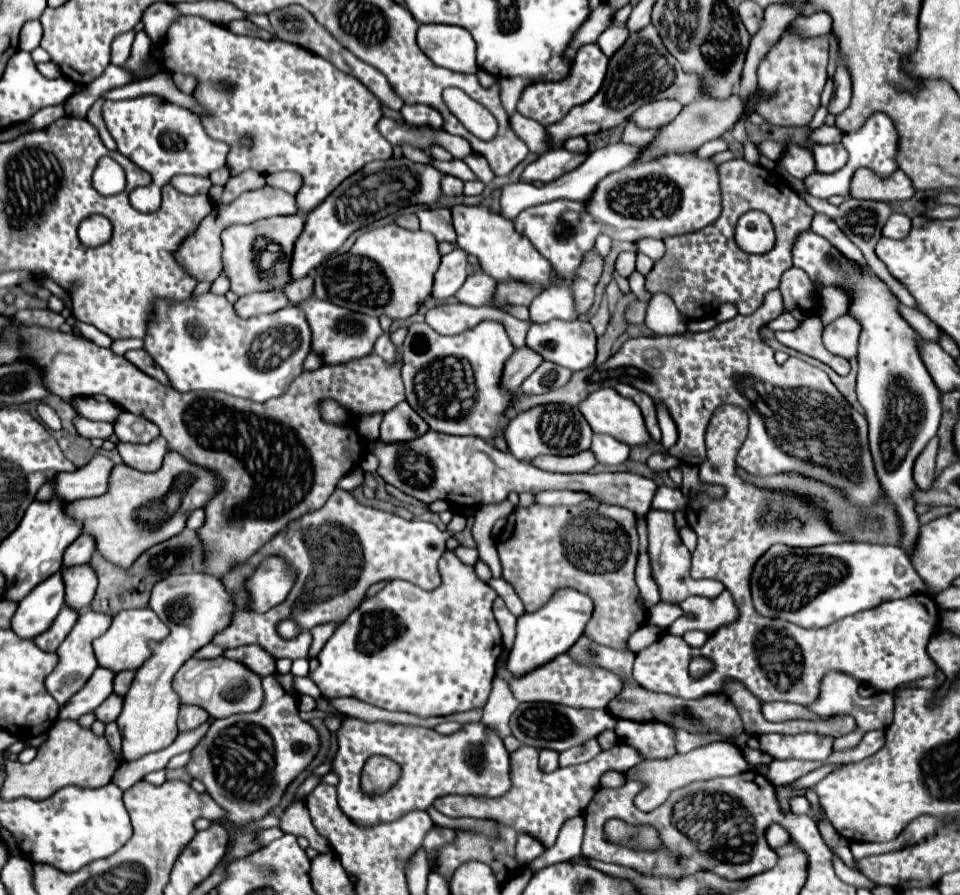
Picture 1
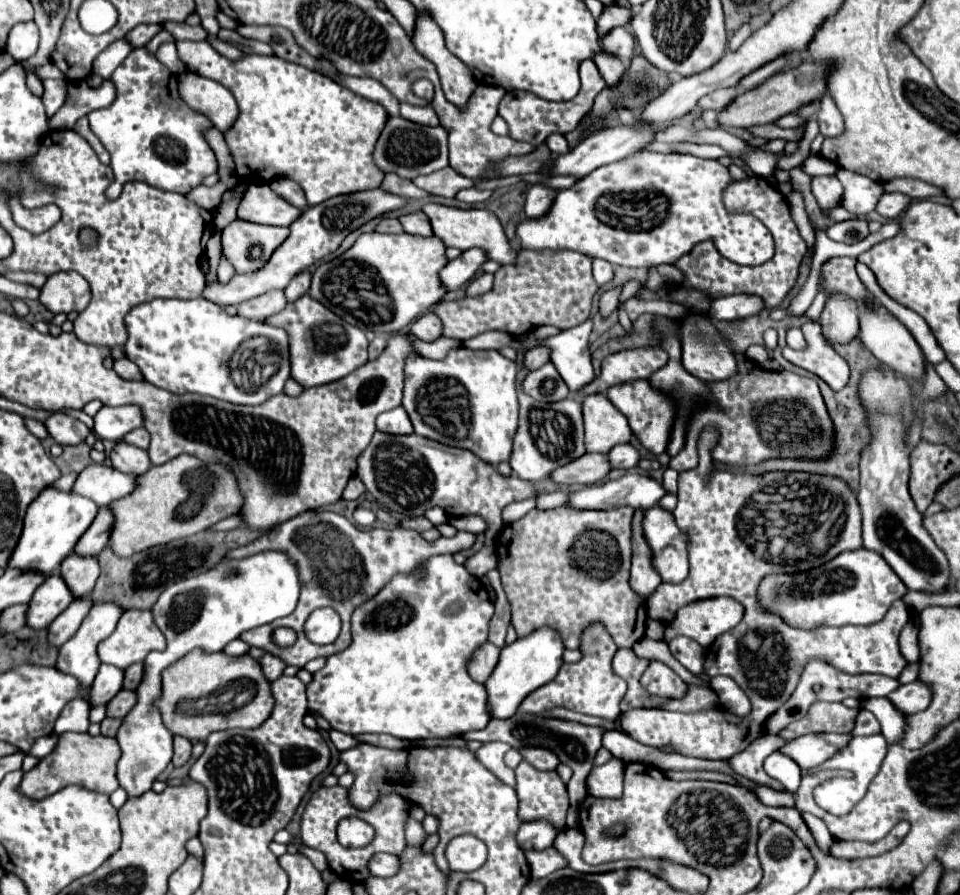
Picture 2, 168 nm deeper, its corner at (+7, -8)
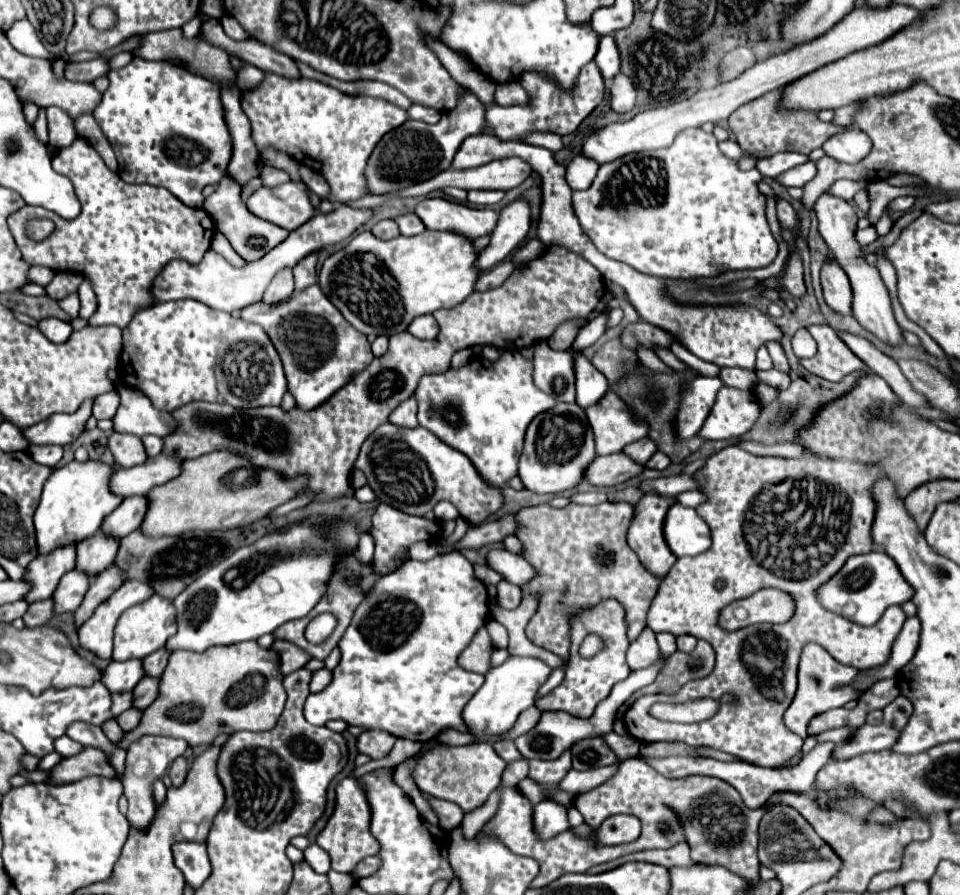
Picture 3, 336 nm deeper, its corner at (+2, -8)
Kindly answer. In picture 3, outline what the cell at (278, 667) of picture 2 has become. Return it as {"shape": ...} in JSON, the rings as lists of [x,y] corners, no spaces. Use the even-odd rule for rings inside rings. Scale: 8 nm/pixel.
{"shape":[[[276,639],[272,649],[276,649],[280,653],[280,667],[282,667],[282,675],[288,675],[300,667],[304,667],[312,655],[308,655],[304,649],[292,645],[290,641],[284,641],[284,639]]]}

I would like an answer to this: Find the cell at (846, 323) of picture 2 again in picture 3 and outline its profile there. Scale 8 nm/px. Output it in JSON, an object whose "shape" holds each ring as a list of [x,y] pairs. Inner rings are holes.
{"shape":[[[826,257],[822,271],[820,271],[820,279],[822,279],[822,289],[824,289],[824,299],[826,303],[842,313],[848,315],[852,311],[852,289],[850,289],[850,281],[844,273],[844,269],[836,263],[834,257]]]}

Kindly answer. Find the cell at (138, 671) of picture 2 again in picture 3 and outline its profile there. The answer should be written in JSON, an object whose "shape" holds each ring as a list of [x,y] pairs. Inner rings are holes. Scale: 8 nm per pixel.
{"shape":[[[166,647],[158,649],[156,653],[150,653],[148,657],[144,657],[144,669],[146,669],[146,675],[152,675],[152,677],[160,677],[166,663],[168,663],[168,657],[170,657],[170,651]]]}

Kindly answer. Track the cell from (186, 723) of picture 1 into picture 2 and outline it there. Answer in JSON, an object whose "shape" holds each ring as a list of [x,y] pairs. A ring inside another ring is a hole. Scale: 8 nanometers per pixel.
{"shape":[[[175,735],[175,737],[173,737],[173,743],[175,743],[173,765],[175,765],[175,767],[179,767],[179,765],[183,765],[183,763],[187,763],[187,761],[189,761],[193,743],[191,743],[187,737],[179,737],[179,735]]]}

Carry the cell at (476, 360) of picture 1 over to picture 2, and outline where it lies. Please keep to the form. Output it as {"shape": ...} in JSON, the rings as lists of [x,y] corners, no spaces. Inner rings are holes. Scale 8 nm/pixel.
{"shape":[[[455,347],[447,353],[445,359],[433,361],[411,353],[405,359],[405,387],[403,387],[403,407],[413,423],[417,435],[439,441],[443,445],[461,447],[473,451],[479,459],[497,465],[507,461],[511,455],[513,435],[517,431],[519,401],[515,389],[517,363],[503,357],[499,351],[473,351],[469,347]]]}

